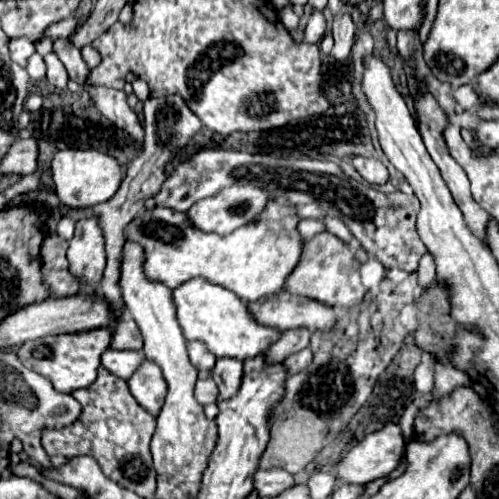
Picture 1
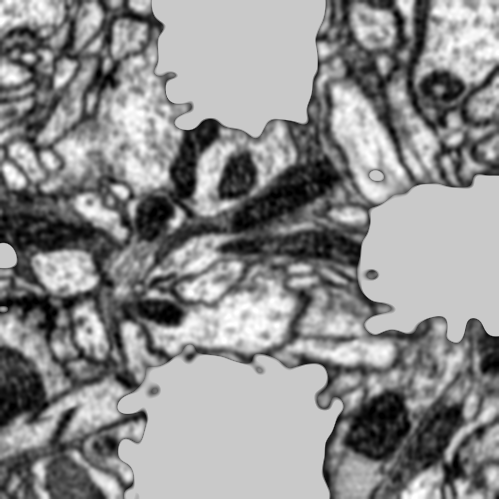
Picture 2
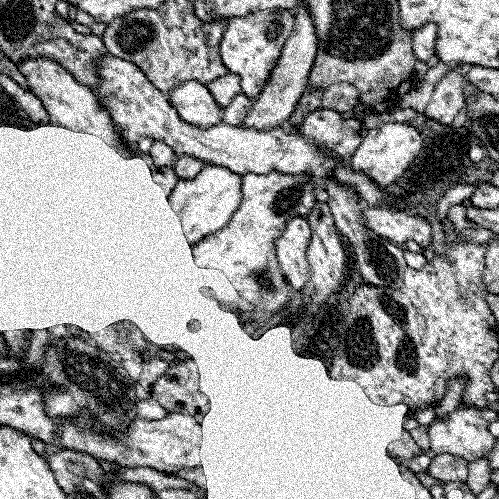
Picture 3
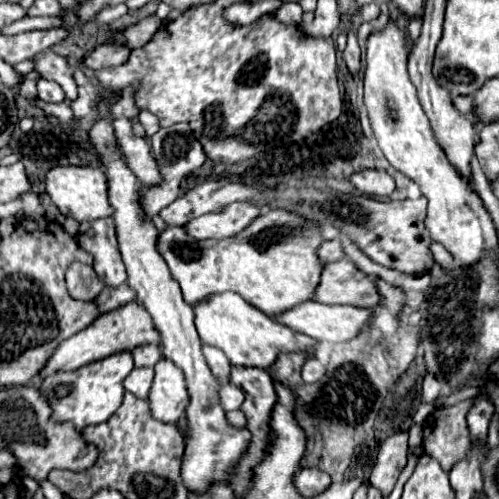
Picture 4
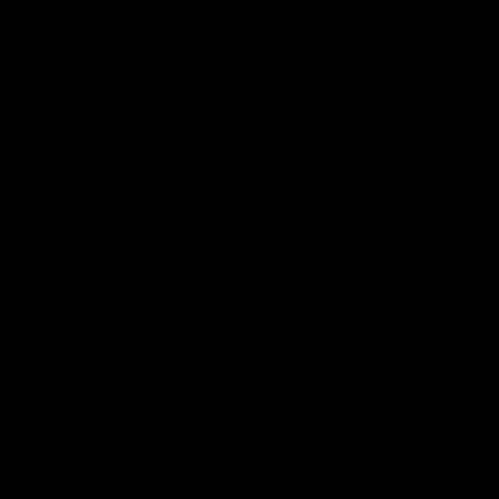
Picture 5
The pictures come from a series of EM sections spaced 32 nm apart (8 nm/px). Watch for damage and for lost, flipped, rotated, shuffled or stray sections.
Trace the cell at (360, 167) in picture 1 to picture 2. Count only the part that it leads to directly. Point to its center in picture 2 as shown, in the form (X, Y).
(352, 216)

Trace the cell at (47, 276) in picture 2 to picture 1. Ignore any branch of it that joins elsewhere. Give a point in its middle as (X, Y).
(81, 178)

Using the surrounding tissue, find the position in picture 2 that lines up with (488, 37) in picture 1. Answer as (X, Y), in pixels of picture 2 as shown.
(486, 52)

